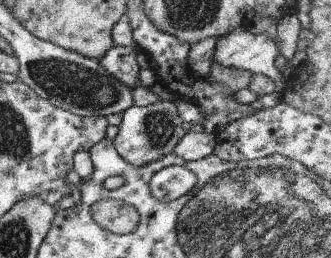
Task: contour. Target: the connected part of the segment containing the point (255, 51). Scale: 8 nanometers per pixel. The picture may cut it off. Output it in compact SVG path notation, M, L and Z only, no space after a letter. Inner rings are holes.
M248 26L231 31L229 34L216 38L214 45L212 63L227 67L250 72L252 76L257 74L269 77L275 83L275 91L285 94L284 77L285 74L274 68L274 57L276 57L277 47L273 40L266 37L266 33L254 35L248 32Z

